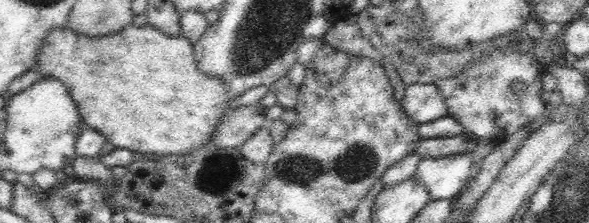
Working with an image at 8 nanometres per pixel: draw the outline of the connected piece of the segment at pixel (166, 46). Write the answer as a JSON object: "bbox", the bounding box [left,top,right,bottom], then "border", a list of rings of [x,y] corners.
{"bbox":[34,23,234,156],"border":[[[132,23],[114,34],[96,37],[76,33],[76,31],[70,29],[67,25],[59,28],[52,28],[51,30],[48,30],[43,41],[39,43],[39,50],[37,51],[35,60],[36,65],[34,69],[40,74],[41,78],[49,77],[50,79],[57,79],[64,84],[64,87],[66,87],[71,95],[72,101],[74,101],[78,108],[83,126],[85,128],[96,130],[98,133],[104,135],[107,148],[129,149],[130,151],[141,154],[160,156],[183,154],[187,151],[194,150],[197,147],[208,145],[223,111],[228,109],[228,107],[234,106],[233,100],[229,99],[227,96],[224,84],[219,79],[204,74],[204,72],[200,71],[198,66],[196,66],[196,60],[193,56],[193,43],[191,41],[188,41],[188,39],[181,35],[166,35],[164,32],[158,31],[158,29],[152,27],[148,23],[145,26]]]}

